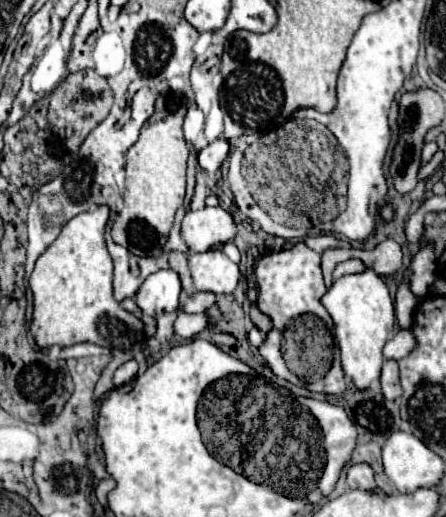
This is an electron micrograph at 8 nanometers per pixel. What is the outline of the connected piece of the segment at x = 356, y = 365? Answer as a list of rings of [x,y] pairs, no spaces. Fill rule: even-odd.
[[[366,268],[362,274],[342,276],[334,280],[332,288],[324,294],[322,304],[334,320],[344,374],[360,392],[368,390],[370,384],[380,378],[380,368],[384,362],[382,348],[394,330],[394,302],[388,294],[386,284],[372,268]]]

